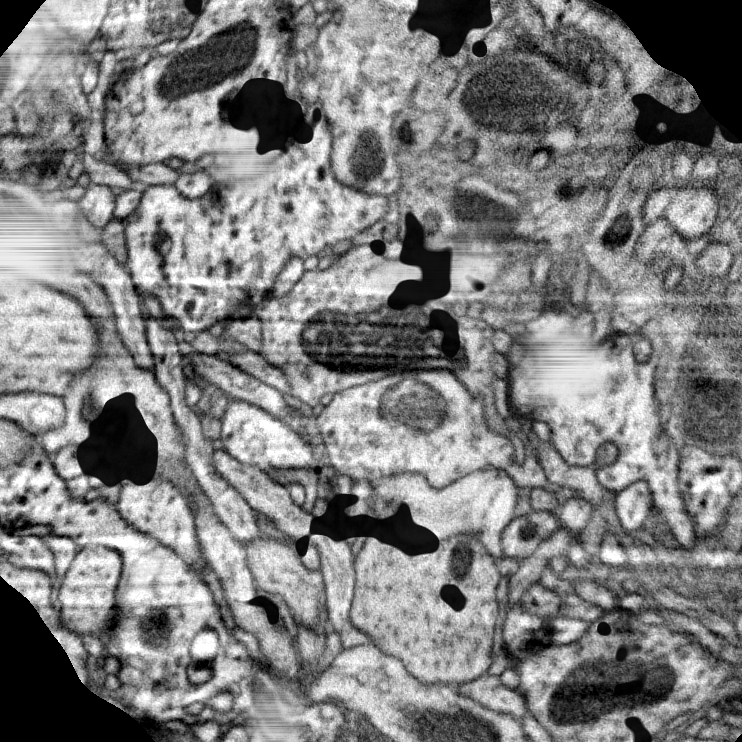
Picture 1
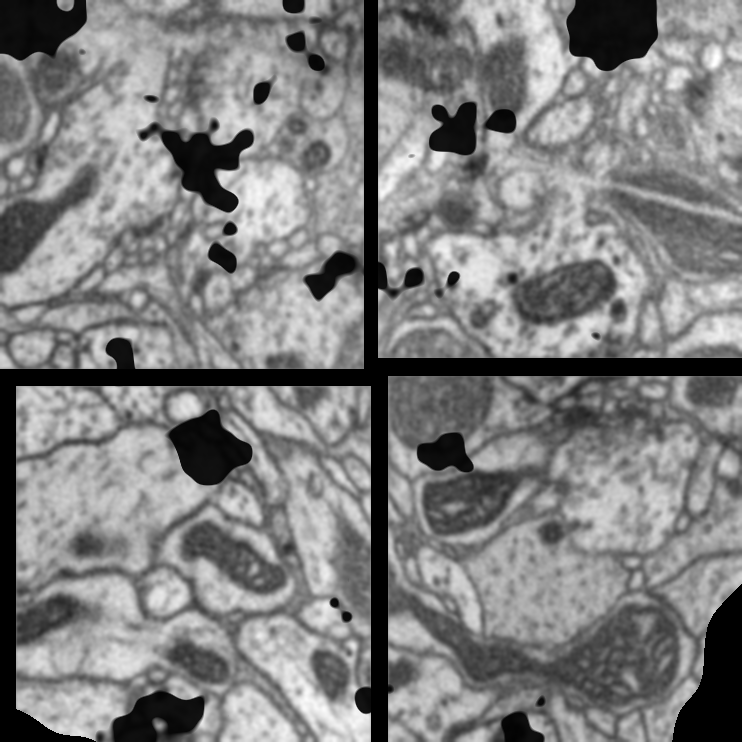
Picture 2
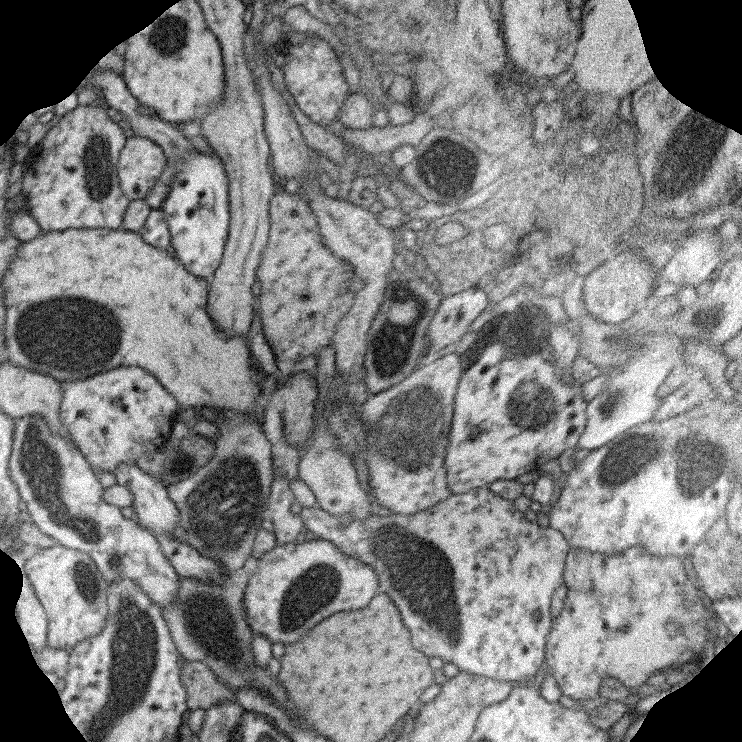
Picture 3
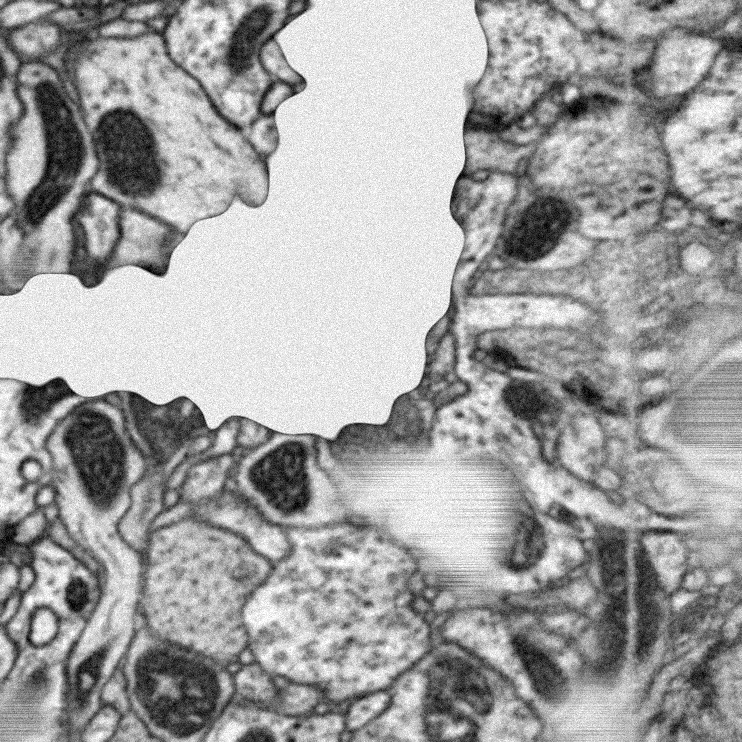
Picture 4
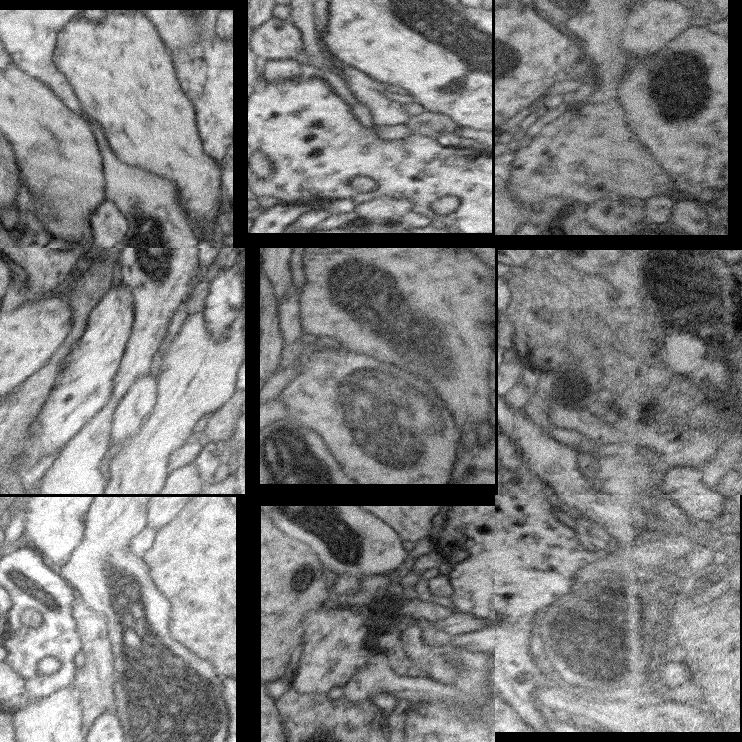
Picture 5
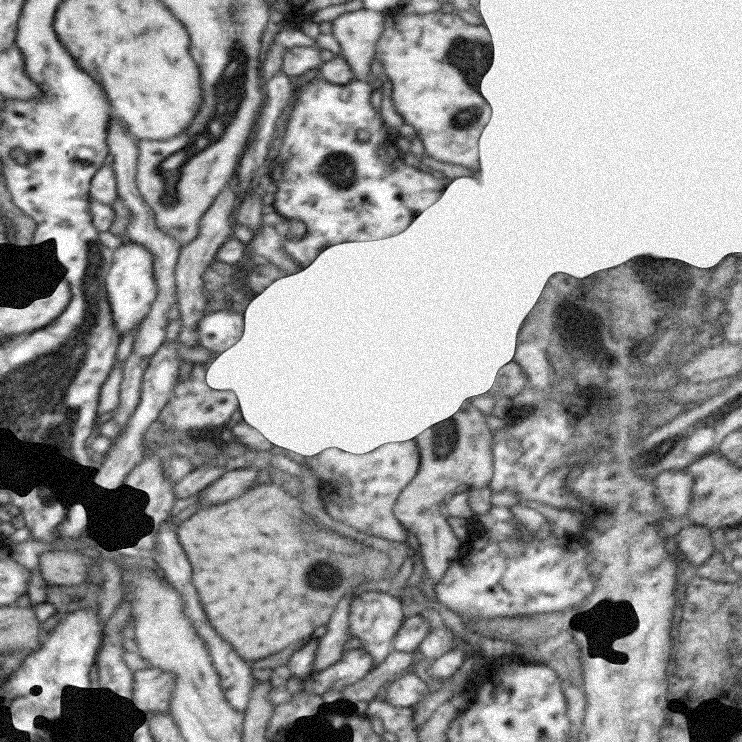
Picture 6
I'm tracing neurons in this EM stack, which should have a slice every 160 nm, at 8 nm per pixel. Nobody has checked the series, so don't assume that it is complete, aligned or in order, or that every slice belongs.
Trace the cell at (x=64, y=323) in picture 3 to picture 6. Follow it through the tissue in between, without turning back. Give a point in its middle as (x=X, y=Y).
(x=122, y=35)

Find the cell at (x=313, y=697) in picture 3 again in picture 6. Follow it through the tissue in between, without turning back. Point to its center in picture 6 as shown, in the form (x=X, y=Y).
(x=254, y=572)

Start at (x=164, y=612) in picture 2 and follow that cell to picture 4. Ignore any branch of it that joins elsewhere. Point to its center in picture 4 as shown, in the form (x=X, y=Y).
(x=99, y=218)

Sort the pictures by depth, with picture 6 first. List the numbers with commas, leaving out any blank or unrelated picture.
6, 1, 5, 2, 4, 3

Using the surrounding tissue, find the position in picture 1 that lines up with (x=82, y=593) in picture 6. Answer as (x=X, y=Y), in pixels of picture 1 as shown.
(x=338, y=733)

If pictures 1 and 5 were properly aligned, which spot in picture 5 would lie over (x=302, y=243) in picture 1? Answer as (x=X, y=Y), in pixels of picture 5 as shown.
(x=411, y=208)

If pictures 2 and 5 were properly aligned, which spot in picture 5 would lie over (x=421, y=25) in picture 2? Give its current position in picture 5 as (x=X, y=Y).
(x=731, y=310)

